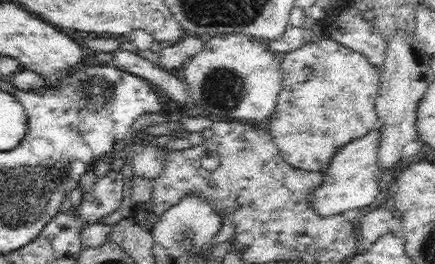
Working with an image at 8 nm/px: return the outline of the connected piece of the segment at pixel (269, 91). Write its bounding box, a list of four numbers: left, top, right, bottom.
[183,32,281,121]

